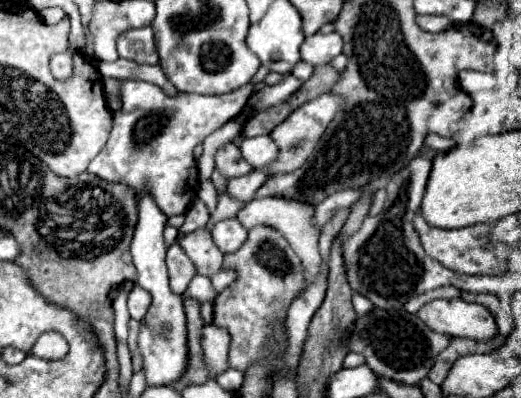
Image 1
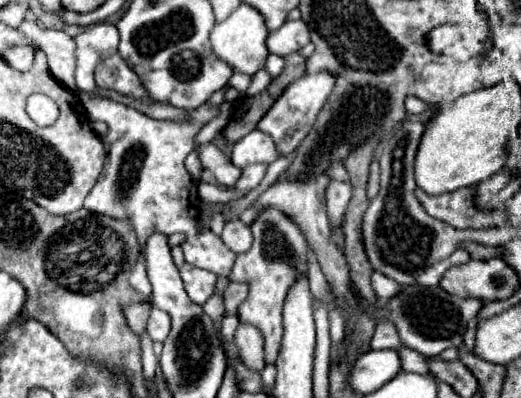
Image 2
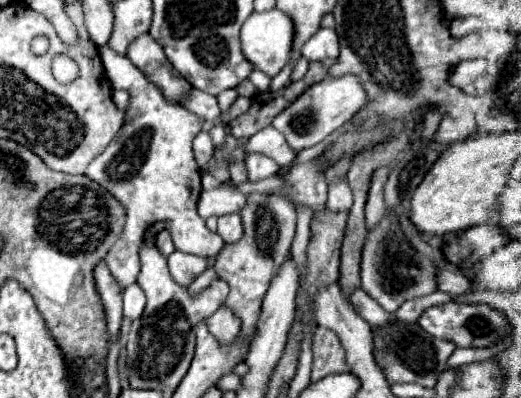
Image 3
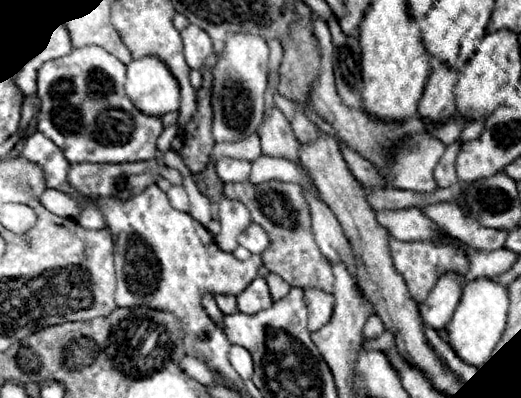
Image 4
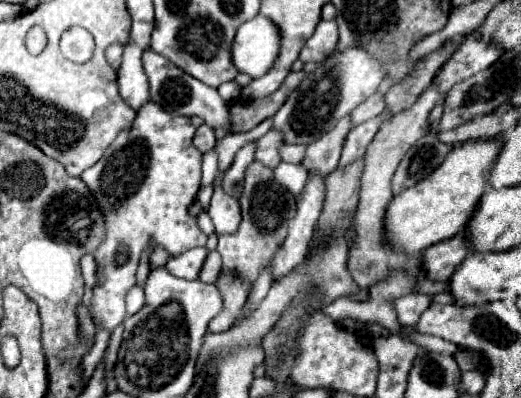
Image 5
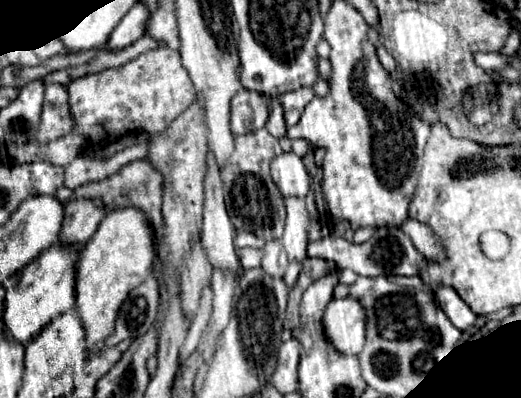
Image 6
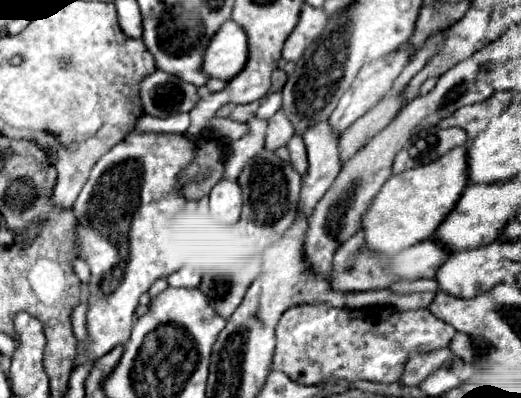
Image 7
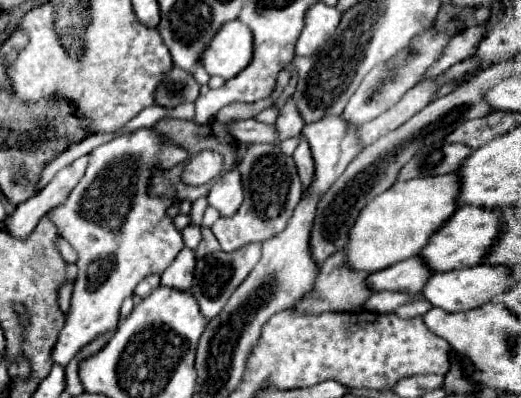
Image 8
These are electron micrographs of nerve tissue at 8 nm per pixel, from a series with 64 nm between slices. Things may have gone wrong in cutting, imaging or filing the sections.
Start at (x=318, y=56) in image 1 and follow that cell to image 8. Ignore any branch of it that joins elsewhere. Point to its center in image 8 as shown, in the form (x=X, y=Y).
(x=322, y=21)

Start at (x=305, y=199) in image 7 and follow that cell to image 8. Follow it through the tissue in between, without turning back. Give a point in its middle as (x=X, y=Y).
(x=333, y=144)

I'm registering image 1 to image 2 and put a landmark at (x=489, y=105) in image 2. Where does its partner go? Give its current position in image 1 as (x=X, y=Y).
(x=503, y=152)

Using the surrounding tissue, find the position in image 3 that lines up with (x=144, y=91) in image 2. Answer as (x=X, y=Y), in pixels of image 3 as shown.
(x=167, y=70)

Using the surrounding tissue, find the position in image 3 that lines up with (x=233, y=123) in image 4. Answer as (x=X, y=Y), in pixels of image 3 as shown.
(x=294, y=125)

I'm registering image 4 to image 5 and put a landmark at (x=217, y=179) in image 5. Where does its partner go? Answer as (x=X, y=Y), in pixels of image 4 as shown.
(x=215, y=215)

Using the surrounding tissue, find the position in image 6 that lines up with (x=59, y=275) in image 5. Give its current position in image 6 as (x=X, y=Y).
(x=401, y=36)

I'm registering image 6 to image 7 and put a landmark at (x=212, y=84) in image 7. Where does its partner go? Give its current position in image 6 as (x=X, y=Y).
(x=352, y=284)

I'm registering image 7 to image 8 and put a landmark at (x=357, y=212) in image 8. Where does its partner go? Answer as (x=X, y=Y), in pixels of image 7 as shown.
(x=358, y=205)

